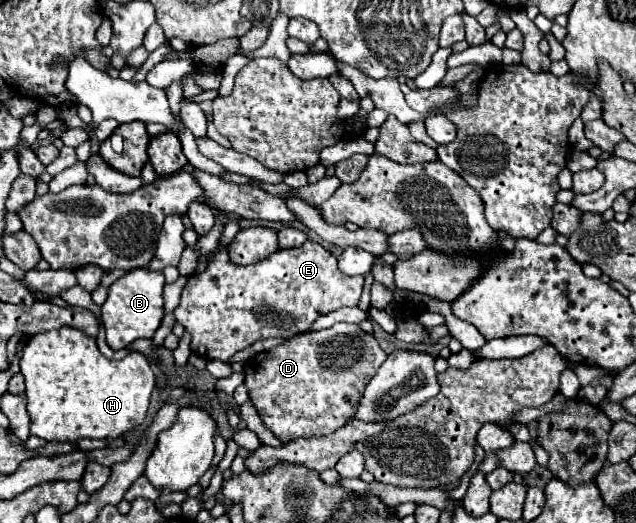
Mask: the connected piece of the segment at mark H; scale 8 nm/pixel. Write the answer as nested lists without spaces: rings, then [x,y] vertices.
[[[72,327],[38,333],[28,339],[20,359],[26,379],[30,433],[46,441],[80,441],[120,437],[138,427],[148,411],[156,377],[148,359],[130,351],[124,359],[104,357],[94,337]]]

